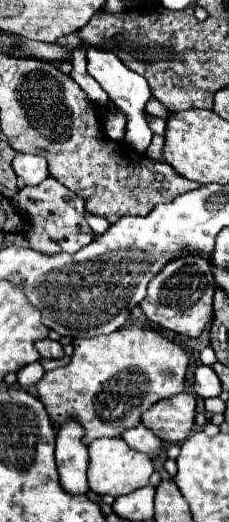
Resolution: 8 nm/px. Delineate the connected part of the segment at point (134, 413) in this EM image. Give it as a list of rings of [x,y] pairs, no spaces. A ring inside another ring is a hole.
[[[121,327],[109,335],[97,335],[91,339],[73,339],[75,353],[67,367],[59,367],[53,371],[45,371],[43,379],[35,385],[37,397],[45,405],[51,423],[61,427],[65,421],[73,419],[81,423],[85,435],[83,443],[89,445],[93,439],[99,437],[121,437],[127,429],[137,427],[141,421],[141,413],[147,411],[151,405],[165,397],[173,397],[185,389],[185,373],[189,357],[187,353],[175,345],[173,341],[157,335],[151,329],[139,327]]]

